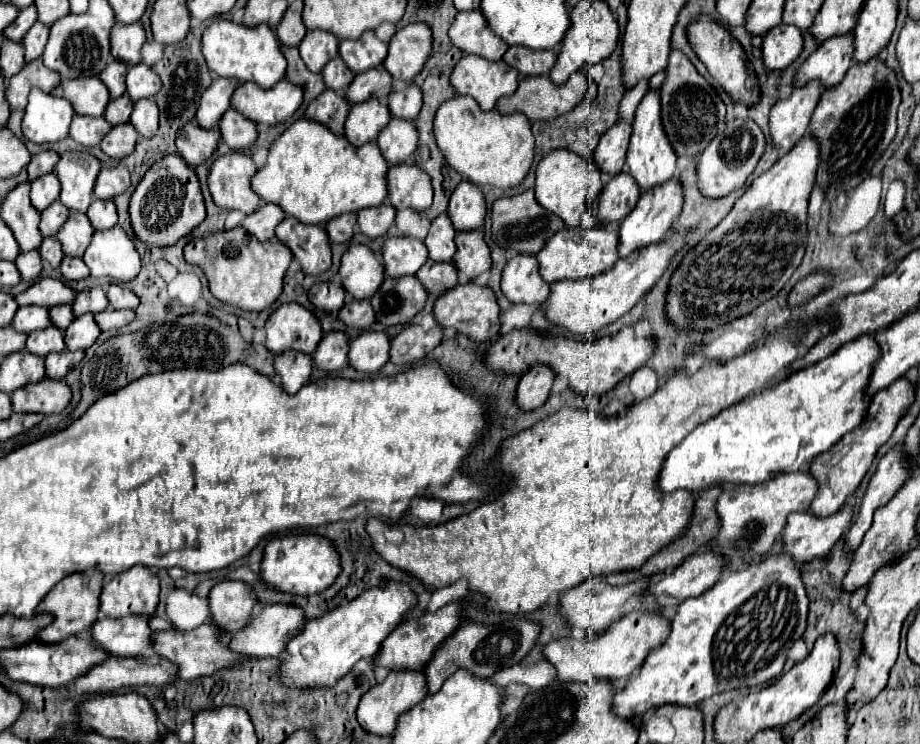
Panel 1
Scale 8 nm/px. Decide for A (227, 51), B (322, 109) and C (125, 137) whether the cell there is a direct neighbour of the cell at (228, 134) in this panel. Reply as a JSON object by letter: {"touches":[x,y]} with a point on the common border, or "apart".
{"A":"apart","B":"apart","C":"apart"}

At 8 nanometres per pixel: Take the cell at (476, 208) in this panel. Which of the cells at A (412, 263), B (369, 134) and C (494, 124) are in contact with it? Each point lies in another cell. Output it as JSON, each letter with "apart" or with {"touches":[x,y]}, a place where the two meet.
{"A":"apart","B":"apart","C":{"touches":[474,182]}}

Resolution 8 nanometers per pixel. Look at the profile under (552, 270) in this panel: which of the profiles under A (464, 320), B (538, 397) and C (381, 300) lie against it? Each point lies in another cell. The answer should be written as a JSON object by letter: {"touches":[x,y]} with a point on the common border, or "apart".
{"A":"apart","B":"apart","C":"apart"}

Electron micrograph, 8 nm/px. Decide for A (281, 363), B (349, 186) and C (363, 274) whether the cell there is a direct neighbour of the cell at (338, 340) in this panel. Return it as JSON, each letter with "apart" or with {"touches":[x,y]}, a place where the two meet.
{"A":{"touches":[313,360]},"B":"apart","C":"apart"}

